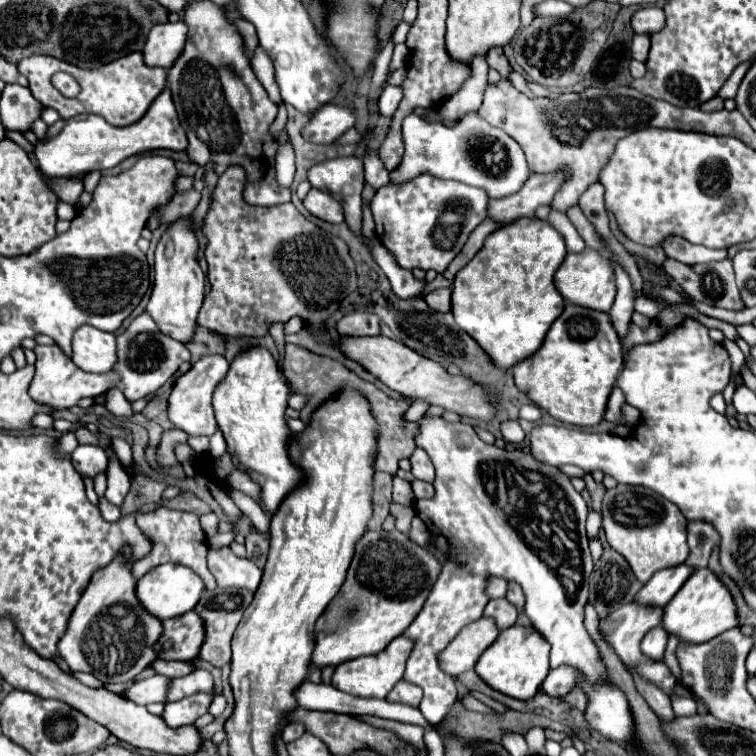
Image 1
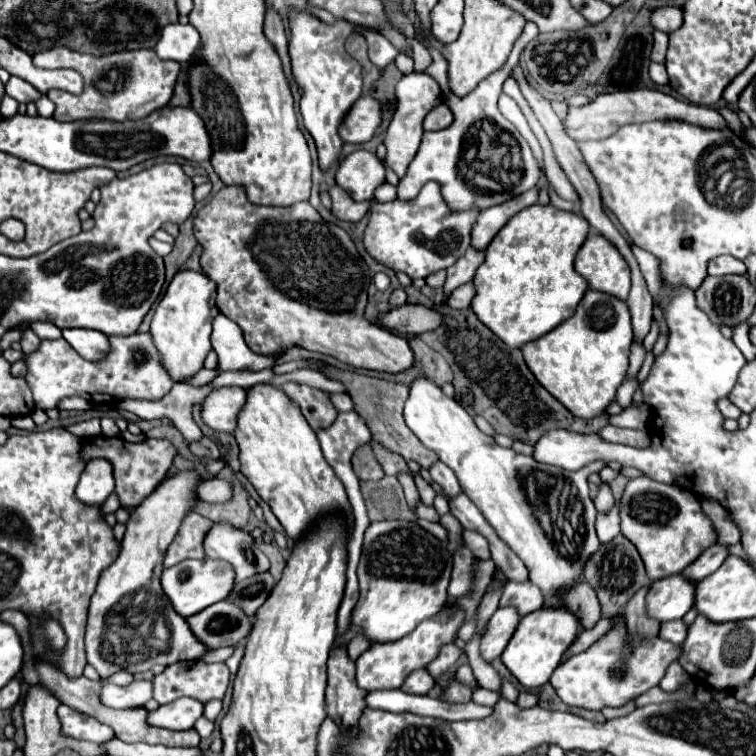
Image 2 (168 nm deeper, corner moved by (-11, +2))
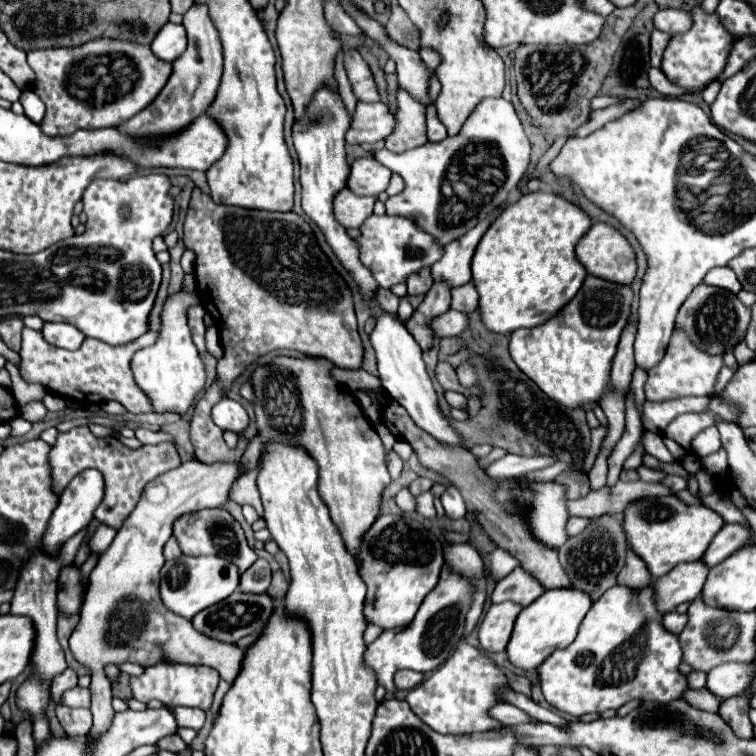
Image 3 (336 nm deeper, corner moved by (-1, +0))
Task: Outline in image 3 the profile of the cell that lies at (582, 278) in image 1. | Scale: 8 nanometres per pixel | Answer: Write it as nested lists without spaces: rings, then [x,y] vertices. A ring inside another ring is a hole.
[[[593,224],[579,240],[575,254],[591,276],[617,284],[631,284],[635,278],[637,264],[629,242],[607,224]]]

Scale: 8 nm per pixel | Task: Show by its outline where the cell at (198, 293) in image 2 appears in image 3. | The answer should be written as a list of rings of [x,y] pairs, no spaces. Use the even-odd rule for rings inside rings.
[[[179,290],[171,296],[167,296],[161,312],[161,330],[159,338],[153,346],[141,348],[135,352],[131,360],[131,370],[135,376],[135,382],[143,388],[143,392],[151,398],[155,412],[177,412],[185,414],[191,404],[195,402],[195,396],[205,386],[205,370],[203,362],[199,358],[199,352],[191,338],[191,328],[187,324],[187,312],[191,306],[199,304],[199,298],[195,292]]]

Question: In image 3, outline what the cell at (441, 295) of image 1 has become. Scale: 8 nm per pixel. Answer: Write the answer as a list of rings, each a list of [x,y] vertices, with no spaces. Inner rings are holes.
[[[471,282],[465,286],[453,288],[451,294],[453,294],[453,300],[451,300],[453,310],[459,310],[459,312],[475,312],[477,310],[479,294]]]

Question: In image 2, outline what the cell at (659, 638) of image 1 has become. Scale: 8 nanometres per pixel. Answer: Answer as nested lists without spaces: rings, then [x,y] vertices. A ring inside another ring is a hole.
[[[671,620],[671,622],[663,622],[661,624],[661,638],[673,642],[673,644],[683,644],[685,636],[687,636],[687,624],[683,620]]]

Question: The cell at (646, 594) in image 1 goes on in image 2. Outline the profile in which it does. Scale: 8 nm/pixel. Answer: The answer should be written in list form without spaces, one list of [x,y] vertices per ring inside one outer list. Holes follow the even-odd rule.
[[[713,544],[713,546],[707,548],[693,564],[689,564],[689,566],[683,570],[683,574],[685,574],[689,580],[699,582],[699,580],[703,580],[705,576],[713,574],[713,572],[725,562],[727,556],[729,556],[729,546],[725,546],[725,544]]]

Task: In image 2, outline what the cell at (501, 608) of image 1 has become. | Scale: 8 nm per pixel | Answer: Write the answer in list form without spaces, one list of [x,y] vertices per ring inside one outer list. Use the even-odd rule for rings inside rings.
[[[509,580],[503,588],[499,606],[515,606],[519,610],[519,616],[527,616],[543,606],[543,598],[545,598],[543,592],[531,580],[527,582]]]

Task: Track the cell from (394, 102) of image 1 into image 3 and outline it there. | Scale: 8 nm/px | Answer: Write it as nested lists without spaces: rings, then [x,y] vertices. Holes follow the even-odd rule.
[[[489,98],[477,104],[473,116],[465,120],[457,136],[447,136],[441,142],[427,142],[401,154],[383,148],[373,152],[373,158],[379,156],[377,160],[383,166],[401,174],[405,180],[405,190],[387,198],[387,212],[417,220],[425,232],[445,246],[461,238],[477,220],[483,220],[509,198],[527,172],[529,154],[531,146],[513,104],[503,98]],[[381,156],[385,160],[381,160]],[[445,186],[451,188],[449,194],[445,194]]]

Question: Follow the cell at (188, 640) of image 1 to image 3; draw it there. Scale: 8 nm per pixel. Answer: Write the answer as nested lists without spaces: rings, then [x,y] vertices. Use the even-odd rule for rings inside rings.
[[[237,590],[225,602],[215,604],[213,608],[205,608],[205,612],[199,612],[191,622],[193,622],[193,628],[197,628],[197,632],[213,640],[235,644],[239,638],[259,632],[267,624],[271,612],[273,612],[273,600],[267,594],[245,594]]]

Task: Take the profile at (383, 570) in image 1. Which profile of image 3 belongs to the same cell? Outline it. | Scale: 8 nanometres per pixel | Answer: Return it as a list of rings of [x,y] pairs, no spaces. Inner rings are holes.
[[[379,516],[361,538],[359,574],[367,584],[365,620],[383,630],[405,628],[425,596],[437,586],[443,568],[443,544],[417,516]]]

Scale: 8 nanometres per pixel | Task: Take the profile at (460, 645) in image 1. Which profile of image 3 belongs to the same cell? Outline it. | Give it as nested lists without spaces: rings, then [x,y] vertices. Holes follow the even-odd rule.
[[[501,602],[501,604],[493,604],[487,610],[487,614],[479,626],[481,650],[485,650],[485,652],[503,652],[505,650],[513,624],[515,624],[515,618],[521,612],[521,608],[523,606],[513,604],[513,602]]]

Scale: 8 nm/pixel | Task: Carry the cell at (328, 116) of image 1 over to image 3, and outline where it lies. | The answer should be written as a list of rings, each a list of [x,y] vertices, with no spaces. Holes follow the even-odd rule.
[[[357,102],[345,140],[347,144],[373,144],[377,140],[385,140],[393,126],[393,114],[383,102]]]

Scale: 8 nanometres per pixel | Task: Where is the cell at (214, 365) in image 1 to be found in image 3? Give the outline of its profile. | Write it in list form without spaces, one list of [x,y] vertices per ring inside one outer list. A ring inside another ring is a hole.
[[[227,396],[221,398],[217,406],[213,406],[211,418],[221,430],[231,430],[231,432],[241,432],[249,424],[249,416],[245,408]]]

